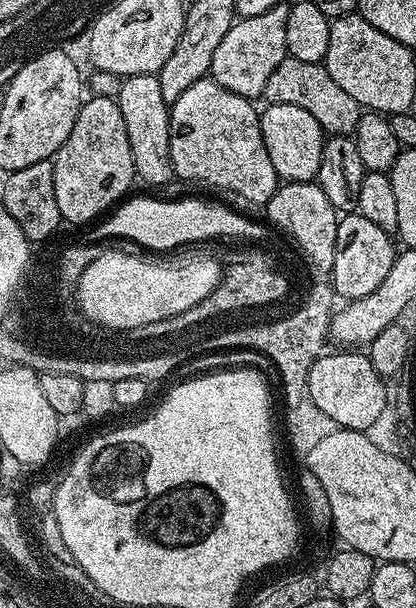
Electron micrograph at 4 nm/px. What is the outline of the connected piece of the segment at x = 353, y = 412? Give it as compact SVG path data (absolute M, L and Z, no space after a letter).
M327 351L320 355L314 365L311 366L307 378L307 394L316 404L317 409L323 414L328 414L338 428L351 428L357 432L366 432L372 426L372 422L376 422L376 418L380 418L380 410L388 407L388 400L386 400L387 381L374 369L370 357L365 351L334 351L338 352Z

